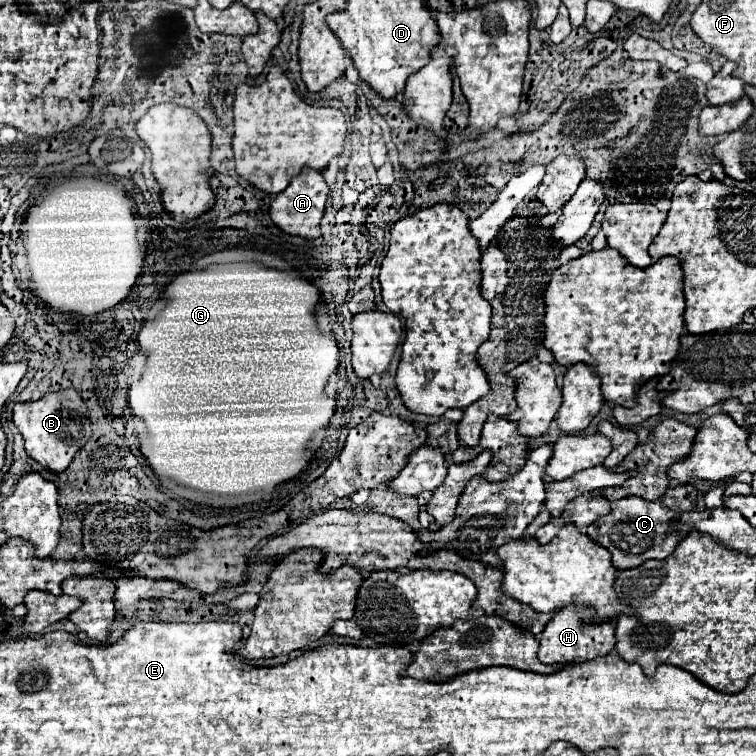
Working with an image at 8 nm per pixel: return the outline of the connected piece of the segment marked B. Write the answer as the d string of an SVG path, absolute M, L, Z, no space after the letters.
M73 388L47 394L37 402L15 404L13 422L19 428L19 432L23 434L27 454L33 460L37 460L41 466L45 466L53 472L63 472L71 464L75 452L91 436L89 412L87 412L81 396Z

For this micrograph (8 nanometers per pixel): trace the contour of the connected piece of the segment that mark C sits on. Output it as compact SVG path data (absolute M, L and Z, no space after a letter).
M677 484L667 488L659 500L643 500L639 496L629 496L615 502L609 514L597 518L585 528L585 534L589 534L597 544L605 546L611 552L615 568L627 570L643 564L645 560L657 560L671 554L673 548L663 550L663 546L667 542L677 546L683 538L681 534L677 534L677 528L673 528L673 520L677 520L681 512L689 512L693 508L705 508L703 494L699 498L699 490L693 484Z

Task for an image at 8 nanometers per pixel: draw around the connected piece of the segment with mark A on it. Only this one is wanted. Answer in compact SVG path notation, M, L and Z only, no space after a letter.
M303 168L299 176L295 176L291 180L291 184L279 192L269 208L271 220L285 232L293 234L293 236L303 236L303 238L319 238L321 234L321 216L323 216L323 208L325 208L325 200L329 194L329 184L325 182L323 174L319 170L313 168Z

